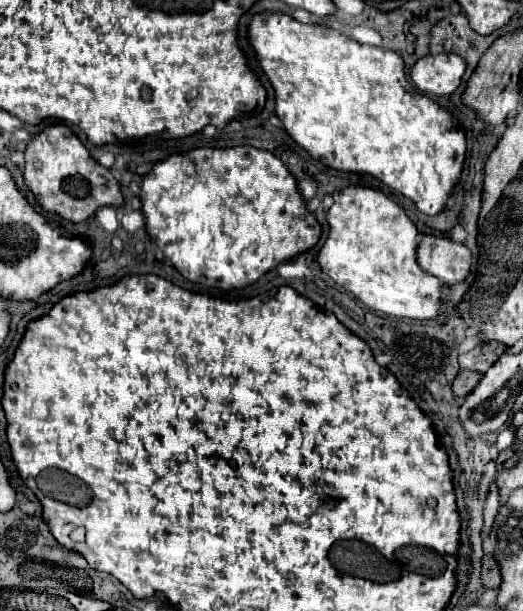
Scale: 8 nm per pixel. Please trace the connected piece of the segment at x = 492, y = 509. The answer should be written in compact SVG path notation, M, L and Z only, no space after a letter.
M492 484L488 498L486 498L486 506L484 506L484 530L486 532L492 528L496 514L498 514L498 488L496 488L496 484Z

